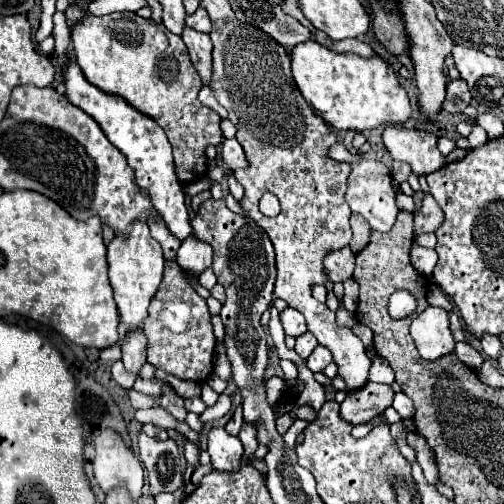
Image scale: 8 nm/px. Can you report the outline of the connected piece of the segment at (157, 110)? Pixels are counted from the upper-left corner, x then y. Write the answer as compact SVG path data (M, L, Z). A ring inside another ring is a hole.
M89 12L89 18L81 18L71 30L73 52L75 52L77 64L83 70L85 78L93 82L93 86L103 88L105 92L115 92L123 96L139 112L151 116L165 130L173 146L177 178L183 184L191 184L195 180L201 180L207 172L205 146L207 144L217 146L223 140L223 134L219 128L221 116L197 100L197 92L201 88L199 72L195 70L181 36L171 36L171 38L167 38L167 28L163 24L157 24L155 20L145 20L137 16L135 12L116 12L104 16L93 16Z

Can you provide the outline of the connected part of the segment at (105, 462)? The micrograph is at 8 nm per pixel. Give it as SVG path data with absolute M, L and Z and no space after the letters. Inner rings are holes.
M105 430L95 438L95 480L103 492L111 492L117 486L129 490L131 498L137 502L143 490L143 468L137 456L127 448L123 438L113 432Z

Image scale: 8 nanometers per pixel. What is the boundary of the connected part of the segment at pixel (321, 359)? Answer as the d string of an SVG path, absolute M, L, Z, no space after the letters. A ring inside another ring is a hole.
M317 346L317 348L311 352L311 356L307 358L307 368L309 368L311 372L323 372L331 362L333 362L331 352L329 352L327 348L323 348L323 346Z

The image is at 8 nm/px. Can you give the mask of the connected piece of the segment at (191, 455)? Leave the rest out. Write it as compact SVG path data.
M185 442L185 460L187 460L187 464L193 466L193 468L201 466L201 464L199 464L199 450L197 450L197 446L191 444L191 442Z

